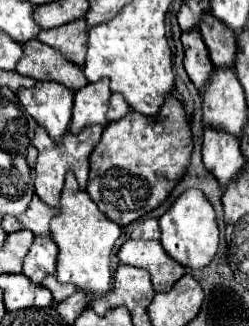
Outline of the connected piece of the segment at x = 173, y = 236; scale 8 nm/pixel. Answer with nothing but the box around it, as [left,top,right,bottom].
[158,189,218,269]

